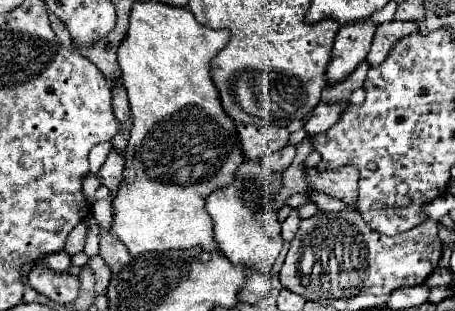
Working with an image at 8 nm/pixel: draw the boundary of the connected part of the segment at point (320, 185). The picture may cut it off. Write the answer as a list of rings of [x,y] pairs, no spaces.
[[[316,166],[304,168],[306,182],[312,190],[334,196],[348,206],[356,206],[356,190],[358,190],[358,172],[356,168],[340,168],[340,170],[318,170]]]

